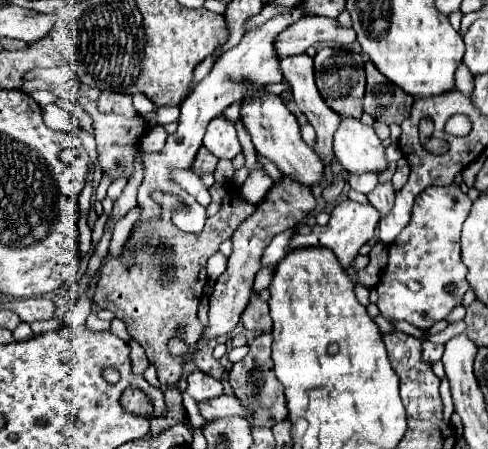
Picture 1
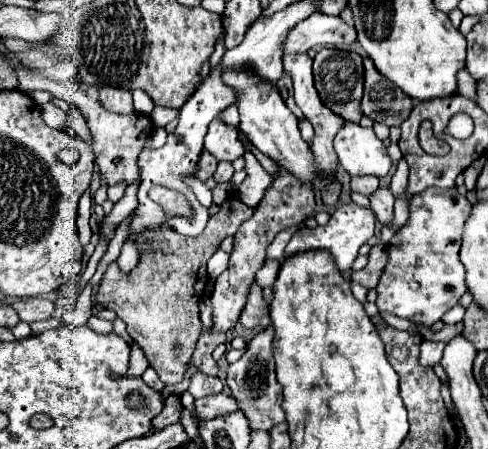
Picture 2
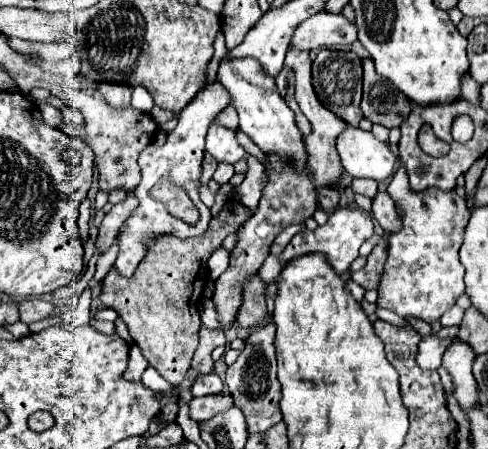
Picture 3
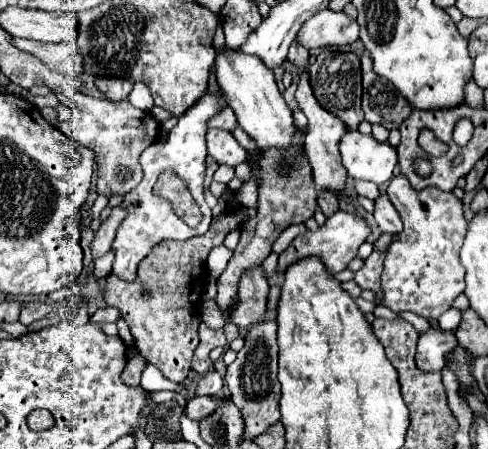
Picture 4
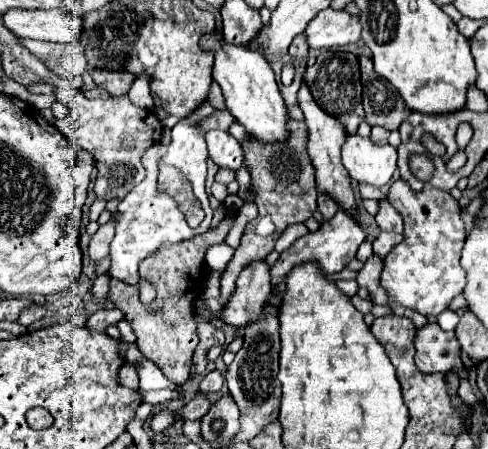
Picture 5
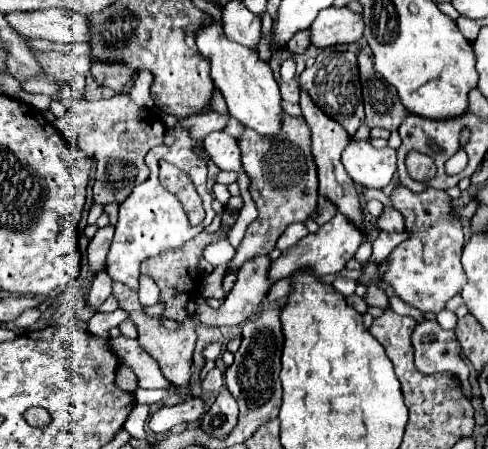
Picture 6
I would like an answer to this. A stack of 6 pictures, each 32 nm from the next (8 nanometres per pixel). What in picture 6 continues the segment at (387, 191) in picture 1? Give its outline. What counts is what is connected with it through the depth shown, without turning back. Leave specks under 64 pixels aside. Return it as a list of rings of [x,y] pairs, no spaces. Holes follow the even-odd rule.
[[[384,208],[382,216],[378,218],[378,226],[386,232],[404,232],[404,218],[394,208]]]

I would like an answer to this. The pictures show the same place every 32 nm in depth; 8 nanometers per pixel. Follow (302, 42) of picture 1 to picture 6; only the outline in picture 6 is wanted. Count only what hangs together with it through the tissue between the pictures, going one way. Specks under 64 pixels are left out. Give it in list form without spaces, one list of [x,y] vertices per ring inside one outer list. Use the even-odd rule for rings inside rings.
[[[348,6],[324,8],[324,12],[320,12],[312,22],[310,32],[312,32],[312,44],[318,48],[334,44],[352,44],[362,38],[364,16],[352,12]]]

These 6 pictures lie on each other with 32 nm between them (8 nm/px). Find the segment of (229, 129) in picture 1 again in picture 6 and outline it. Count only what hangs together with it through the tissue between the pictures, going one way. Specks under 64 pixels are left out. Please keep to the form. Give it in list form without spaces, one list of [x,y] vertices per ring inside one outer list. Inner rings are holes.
[[[210,132],[204,138],[204,150],[220,170],[240,172],[242,162],[240,162],[240,148],[236,138],[228,136],[226,132]]]

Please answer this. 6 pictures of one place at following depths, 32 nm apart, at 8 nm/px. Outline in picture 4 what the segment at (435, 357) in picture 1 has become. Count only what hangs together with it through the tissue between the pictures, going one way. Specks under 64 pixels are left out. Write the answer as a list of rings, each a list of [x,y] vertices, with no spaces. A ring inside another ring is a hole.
[[[430,326],[426,332],[420,332],[416,366],[424,372],[440,372],[448,366],[448,354],[452,354],[456,346],[458,342],[454,332],[444,332],[438,326]]]

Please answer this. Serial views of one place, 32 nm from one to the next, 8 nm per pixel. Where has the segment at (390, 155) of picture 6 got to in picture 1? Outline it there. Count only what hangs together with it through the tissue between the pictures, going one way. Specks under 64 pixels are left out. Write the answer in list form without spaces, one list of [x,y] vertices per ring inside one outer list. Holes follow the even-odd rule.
[[[342,120],[334,134],[334,152],[338,162],[350,174],[382,174],[388,170],[382,140],[376,136],[372,126],[364,126],[360,120]]]

